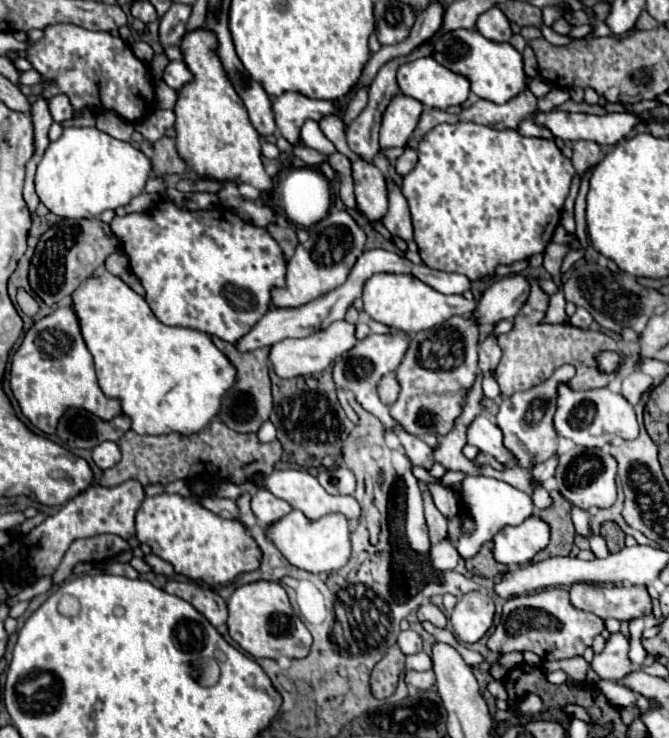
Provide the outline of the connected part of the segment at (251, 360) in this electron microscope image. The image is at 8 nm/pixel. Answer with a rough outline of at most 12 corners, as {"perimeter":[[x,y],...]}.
{"perimeter":[[212,337],[238,379],[218,419],[254,433],[272,413],[270,347],[250,353]]}

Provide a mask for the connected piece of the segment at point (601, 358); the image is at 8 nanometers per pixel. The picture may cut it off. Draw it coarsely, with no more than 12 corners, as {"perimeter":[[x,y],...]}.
{"perimeter":[[602,351],[594,357],[600,373],[612,373],[622,355]]}

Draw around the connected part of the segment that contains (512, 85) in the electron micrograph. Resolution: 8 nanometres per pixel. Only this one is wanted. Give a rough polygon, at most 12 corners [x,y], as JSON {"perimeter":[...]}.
{"perimeter":[[458,29],[432,57],[468,75],[472,93],[506,103],[526,89],[510,43]]}

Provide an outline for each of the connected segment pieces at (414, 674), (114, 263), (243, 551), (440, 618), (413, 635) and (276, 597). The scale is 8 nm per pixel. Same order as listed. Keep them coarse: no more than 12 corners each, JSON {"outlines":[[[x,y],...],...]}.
{"outlines":[[[406,671],[406,683],[430,689],[436,677],[432,671]],[[124,251],[106,259],[112,275],[122,275],[130,269],[130,259]],[[144,497],[136,537],[212,587],[256,571],[238,519],[198,499]],[[424,603],[418,609],[418,621],[430,621],[436,627],[446,627],[444,613]],[[406,629],[398,635],[398,647],[404,655],[420,653],[422,639]],[[276,581],[238,587],[228,633],[254,657],[308,655],[312,635]]]}

